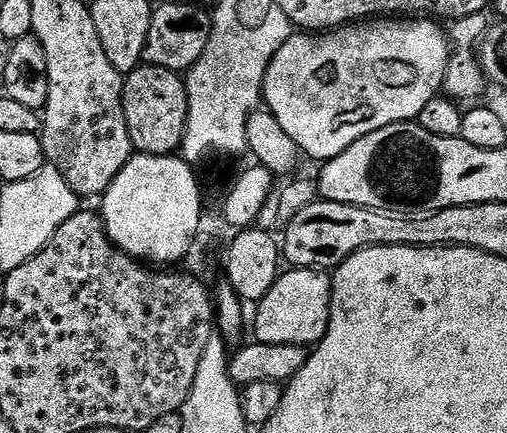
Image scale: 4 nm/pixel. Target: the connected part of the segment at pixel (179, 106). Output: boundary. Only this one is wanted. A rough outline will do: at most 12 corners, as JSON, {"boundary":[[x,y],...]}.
{"boundary":[[140,66],[123,82],[132,149],[170,156],[183,146],[187,86]]}

